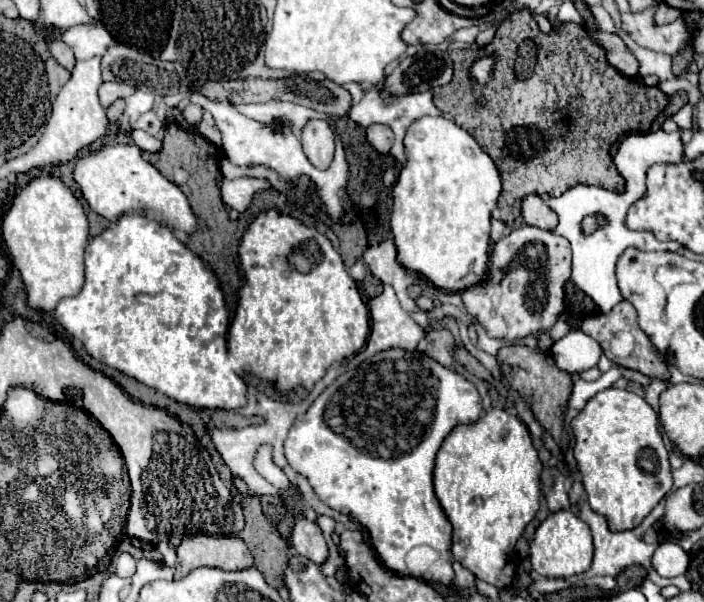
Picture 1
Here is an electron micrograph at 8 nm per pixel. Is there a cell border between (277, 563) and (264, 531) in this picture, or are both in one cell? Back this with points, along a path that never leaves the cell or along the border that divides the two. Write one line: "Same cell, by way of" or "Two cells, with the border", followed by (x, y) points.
Same cell, by way of (269, 547)

